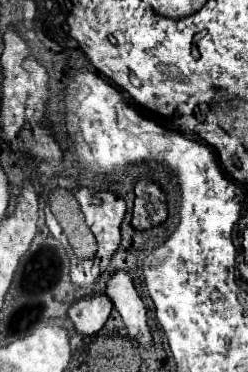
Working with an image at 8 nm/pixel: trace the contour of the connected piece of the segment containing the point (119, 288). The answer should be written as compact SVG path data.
M117 269L109 277L105 293L113 301L119 315L123 317L127 331L129 331L129 337L137 339L143 347L149 349L153 345L153 341L151 341L149 325L147 325L147 311L145 311L145 305L143 305L139 293L133 287L131 275L123 269Z

